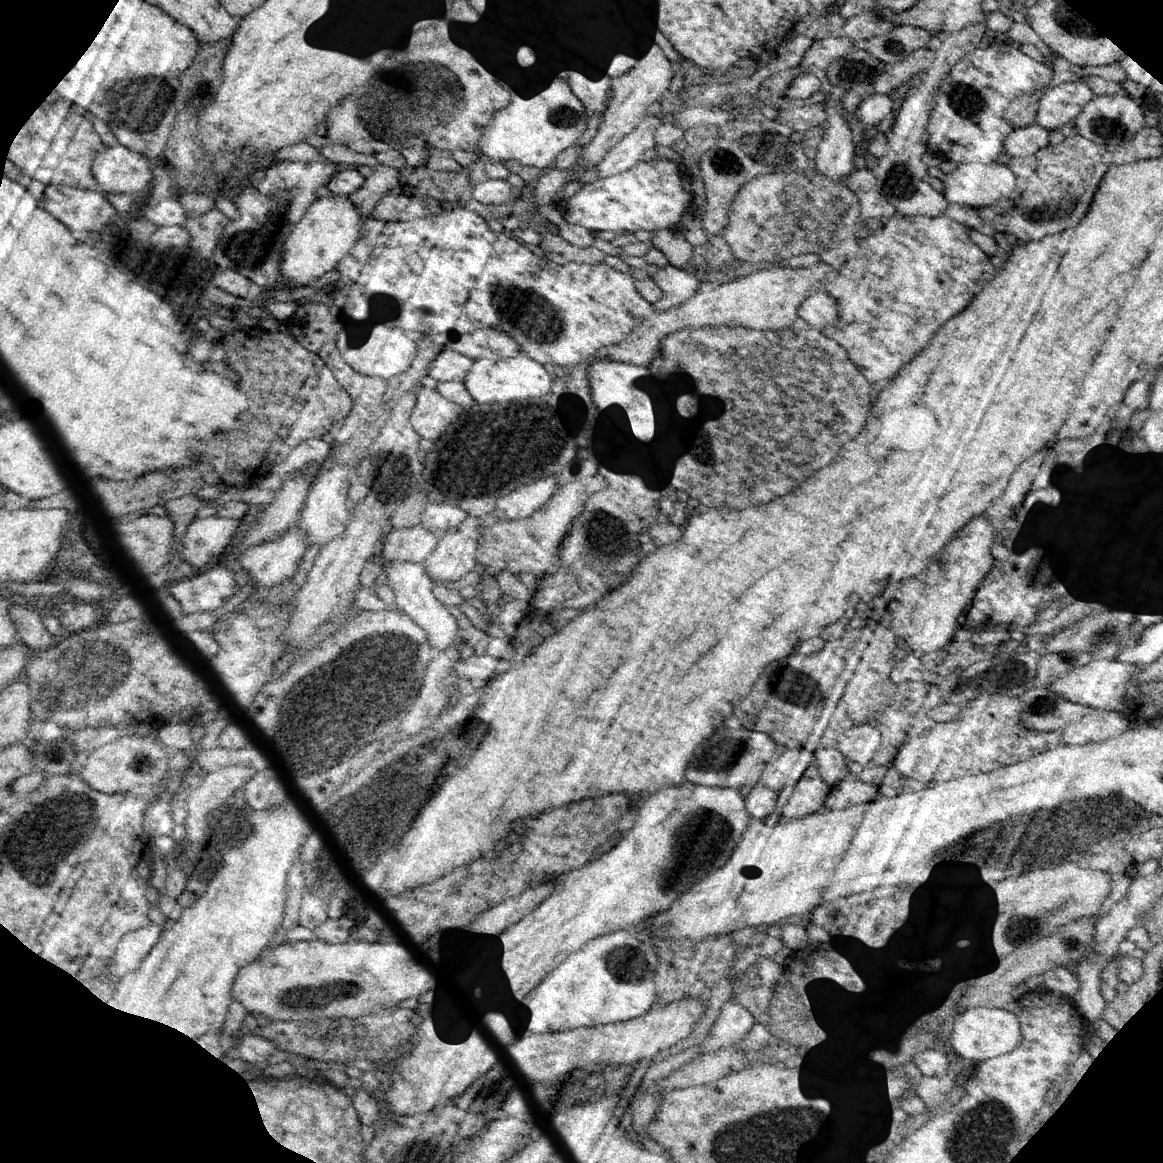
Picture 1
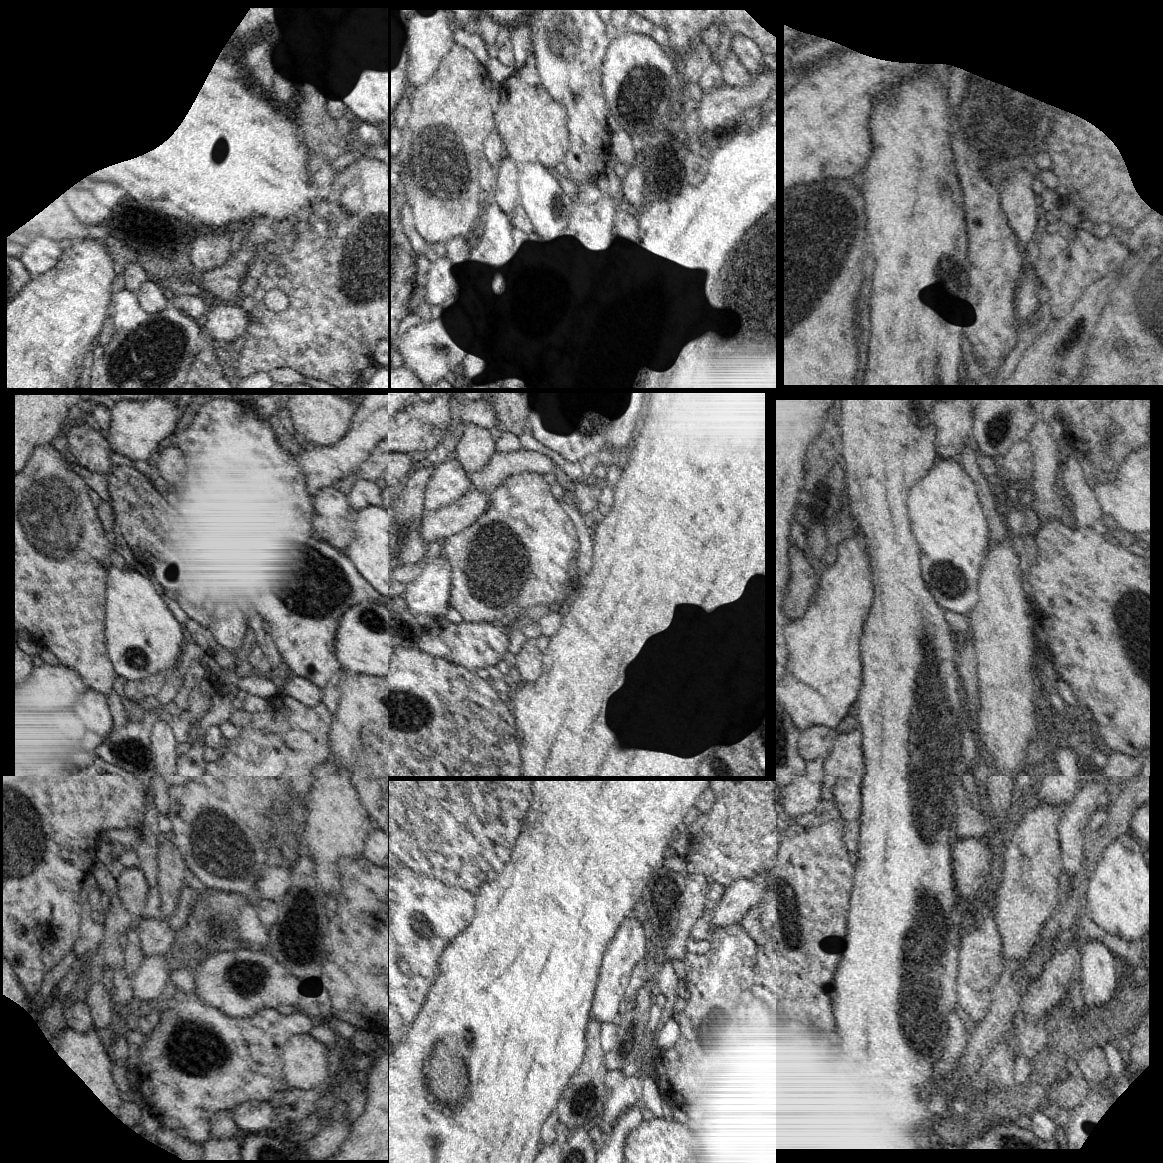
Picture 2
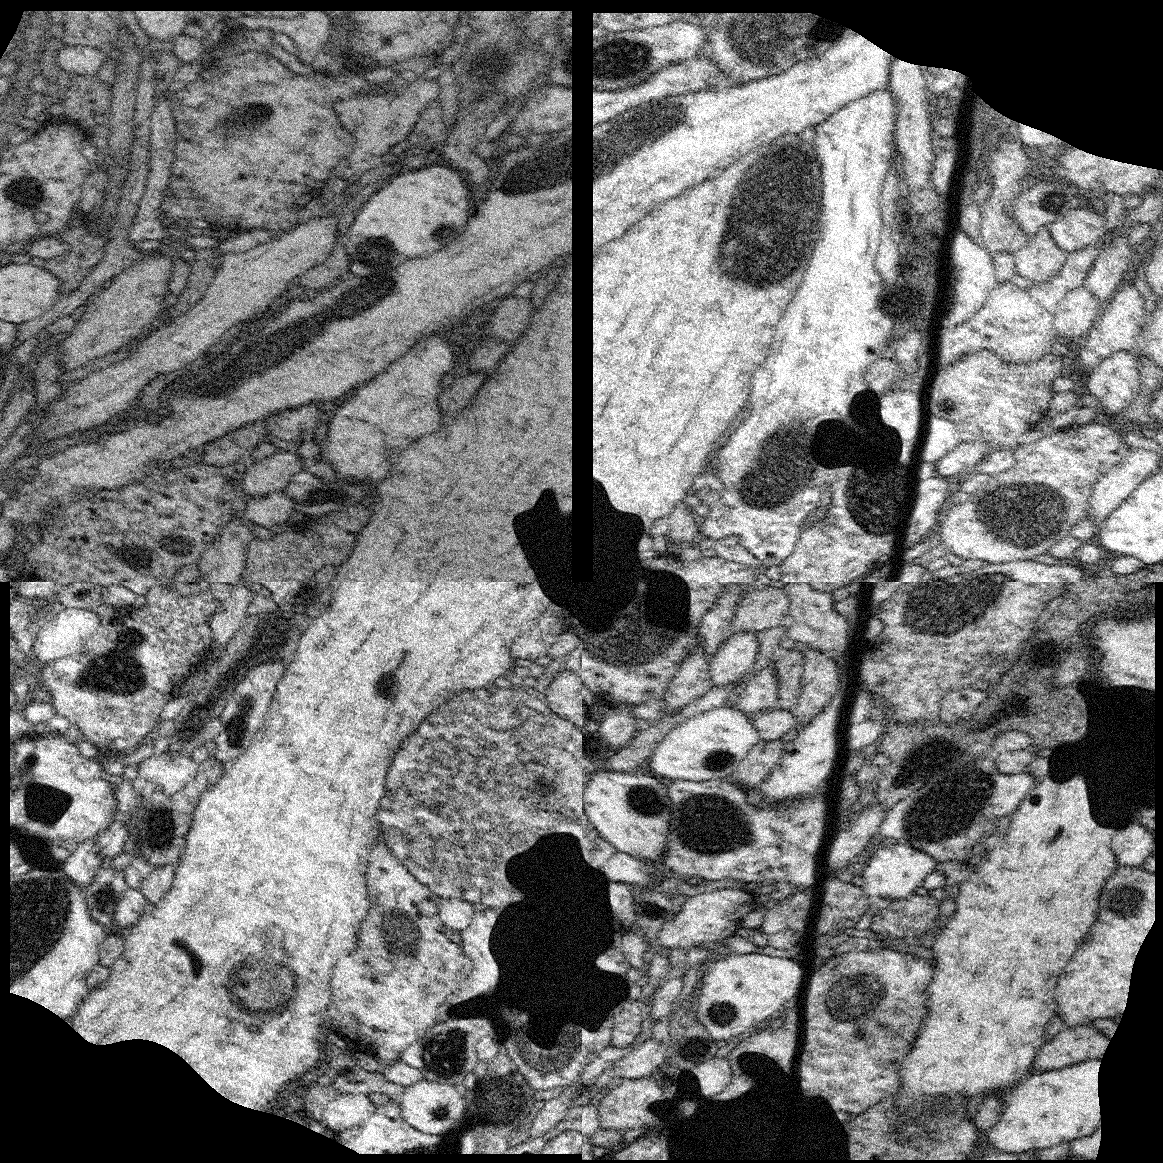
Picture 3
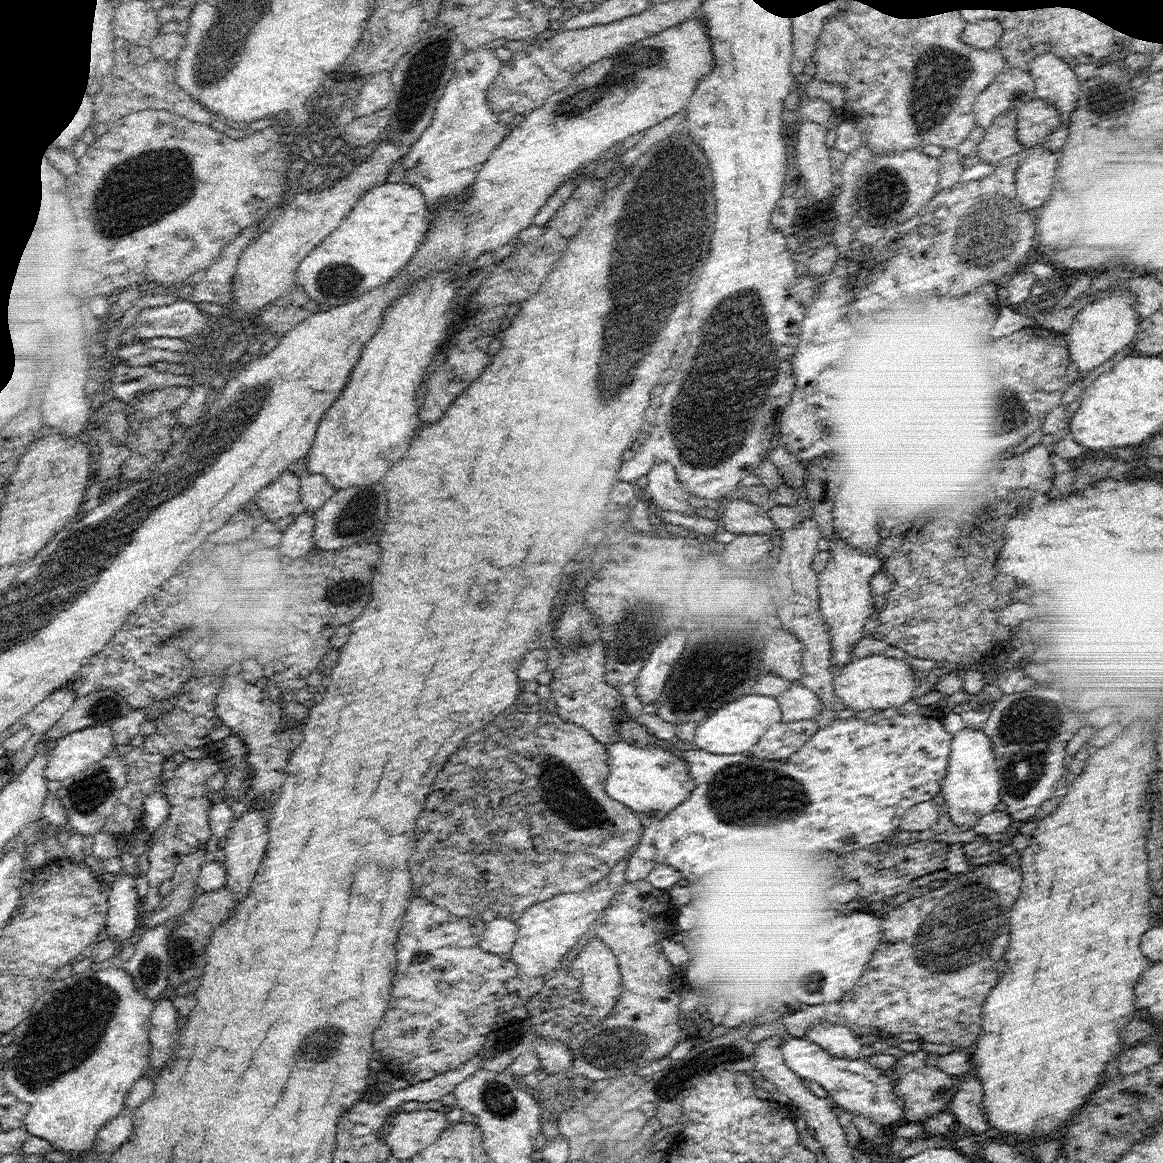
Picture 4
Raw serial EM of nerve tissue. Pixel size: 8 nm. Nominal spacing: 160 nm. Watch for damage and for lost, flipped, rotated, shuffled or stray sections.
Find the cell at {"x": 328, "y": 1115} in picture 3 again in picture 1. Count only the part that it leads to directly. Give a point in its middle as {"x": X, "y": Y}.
{"x": 981, "y": 185}

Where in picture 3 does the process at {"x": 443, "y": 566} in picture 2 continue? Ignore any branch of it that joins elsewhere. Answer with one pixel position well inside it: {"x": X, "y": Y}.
{"x": 617, "y": 730}

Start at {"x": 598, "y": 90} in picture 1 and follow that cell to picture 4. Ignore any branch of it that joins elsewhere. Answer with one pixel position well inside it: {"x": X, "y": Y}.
{"x": 838, "y": 1042}

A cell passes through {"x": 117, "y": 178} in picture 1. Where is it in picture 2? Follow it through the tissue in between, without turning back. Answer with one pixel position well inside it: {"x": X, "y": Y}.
{"x": 40, "y": 256}

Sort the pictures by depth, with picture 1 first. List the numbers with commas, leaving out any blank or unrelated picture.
1, 4, 2, 3

